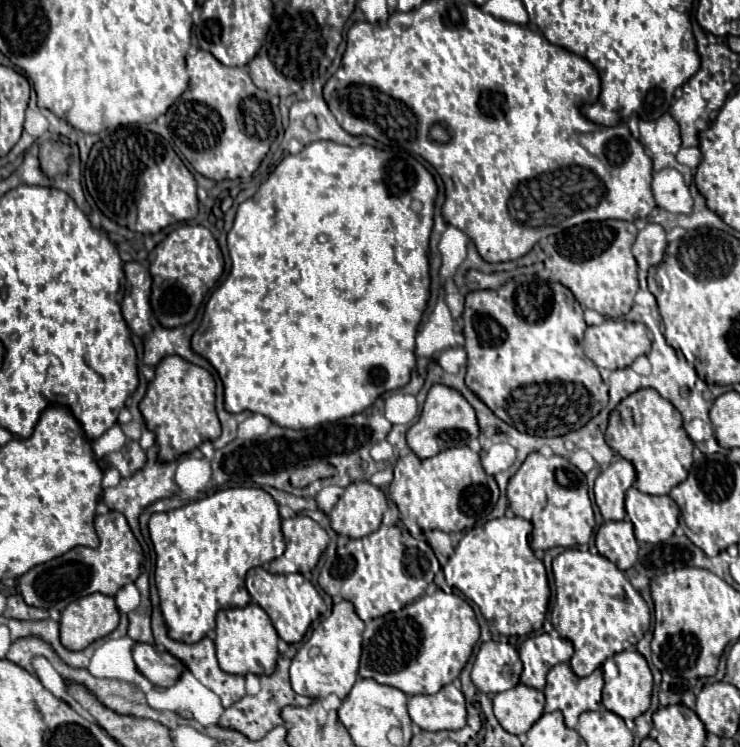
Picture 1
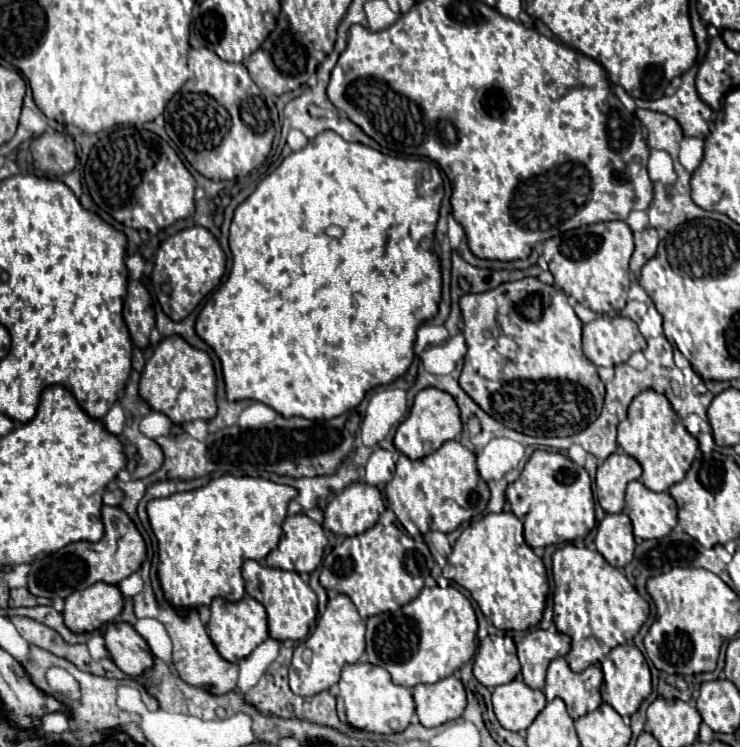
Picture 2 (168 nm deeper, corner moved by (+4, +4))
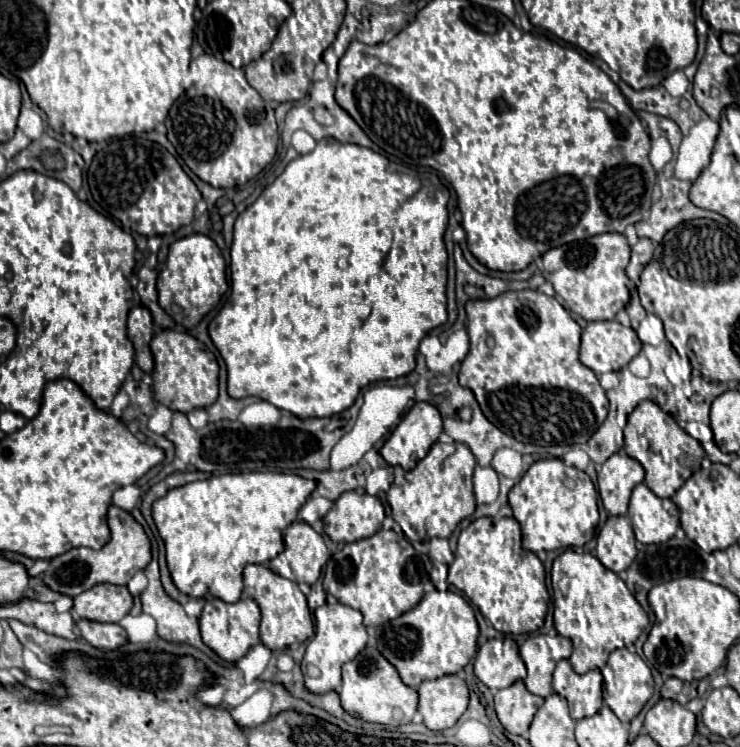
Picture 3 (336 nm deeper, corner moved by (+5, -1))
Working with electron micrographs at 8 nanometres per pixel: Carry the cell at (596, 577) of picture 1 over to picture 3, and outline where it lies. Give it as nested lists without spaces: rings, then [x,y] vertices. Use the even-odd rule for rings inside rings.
[[[565,550],[557,556],[552,564],[551,586],[554,626],[561,636],[567,636],[573,642],[569,662],[577,674],[603,668],[611,652],[632,647],[649,624],[647,612],[629,592],[625,582],[591,553]]]

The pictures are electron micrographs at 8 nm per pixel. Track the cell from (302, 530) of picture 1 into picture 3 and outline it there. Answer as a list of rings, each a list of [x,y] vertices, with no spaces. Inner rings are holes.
[[[293,522],[285,530],[285,552],[269,560],[267,566],[287,580],[311,586],[321,576],[327,560],[329,554],[323,536],[307,522]]]

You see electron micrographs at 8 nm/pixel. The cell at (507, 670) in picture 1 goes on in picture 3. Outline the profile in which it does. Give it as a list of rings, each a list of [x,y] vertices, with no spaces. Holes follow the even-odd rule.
[[[509,638],[487,640],[477,652],[475,676],[491,690],[507,688],[515,680],[523,680],[525,672],[517,642]]]

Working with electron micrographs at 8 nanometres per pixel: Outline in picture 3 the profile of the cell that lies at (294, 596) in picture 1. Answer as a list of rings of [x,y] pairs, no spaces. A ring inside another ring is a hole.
[[[249,564],[243,572],[243,580],[245,580],[245,594],[253,598],[261,608],[259,634],[261,634],[261,642],[269,650],[285,650],[287,646],[295,642],[305,642],[315,634],[313,618],[307,608],[305,594],[299,590],[295,582],[281,578],[279,574],[271,572],[263,564]]]

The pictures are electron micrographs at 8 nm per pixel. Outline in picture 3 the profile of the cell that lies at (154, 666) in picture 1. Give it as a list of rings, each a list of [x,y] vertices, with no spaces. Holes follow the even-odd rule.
[[[77,620],[77,628],[83,634],[83,638],[101,650],[113,650],[127,642],[127,634],[119,624],[103,624],[93,620]]]

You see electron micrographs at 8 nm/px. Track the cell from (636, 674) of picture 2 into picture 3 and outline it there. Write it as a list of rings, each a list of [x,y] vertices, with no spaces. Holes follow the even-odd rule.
[[[621,648],[609,656],[601,673],[604,703],[617,714],[617,718],[621,722],[625,722],[625,724],[631,722],[653,694],[653,676],[651,676],[649,666],[637,654],[631,654],[627,648]]]

